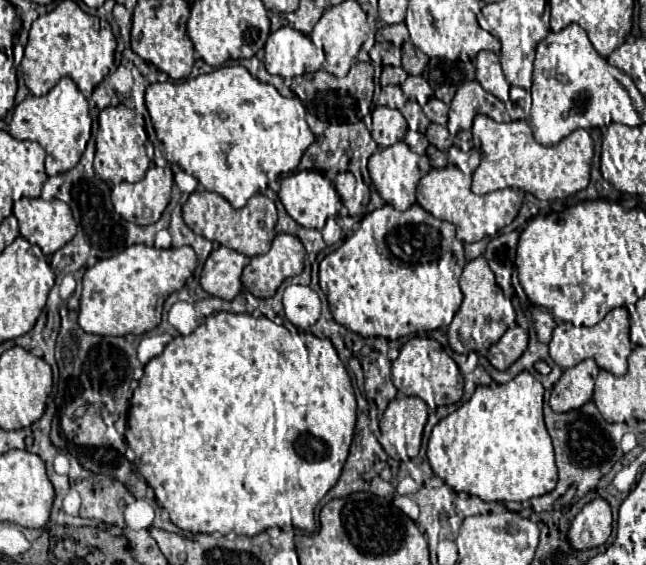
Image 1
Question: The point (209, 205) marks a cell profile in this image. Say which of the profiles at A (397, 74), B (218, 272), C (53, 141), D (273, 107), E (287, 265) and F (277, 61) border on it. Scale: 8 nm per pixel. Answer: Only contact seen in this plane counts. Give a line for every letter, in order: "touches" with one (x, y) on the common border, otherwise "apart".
A: apart
B: touches (233, 250)
C: apart
D: touches (228, 200)
E: touches (268, 250)
F: apart

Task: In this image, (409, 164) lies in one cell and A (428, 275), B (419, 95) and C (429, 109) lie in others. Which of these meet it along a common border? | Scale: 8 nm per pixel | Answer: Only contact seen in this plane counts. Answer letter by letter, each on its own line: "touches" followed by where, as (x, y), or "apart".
A: touches (399, 209)
B: apart
C: apart

